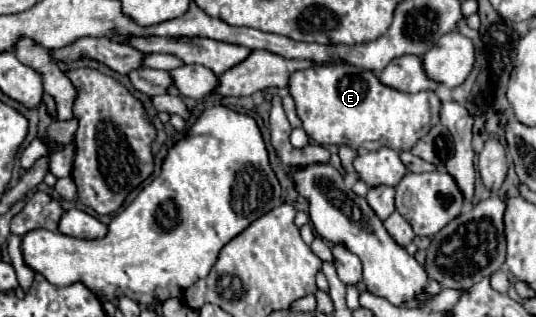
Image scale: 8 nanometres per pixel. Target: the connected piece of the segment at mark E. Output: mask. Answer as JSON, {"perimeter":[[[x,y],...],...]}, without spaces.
{"perimeter":[[[311,65],[307,69],[297,69],[289,77],[289,93],[295,101],[305,133],[319,145],[349,145],[353,149],[367,151],[389,147],[393,151],[407,151],[415,145],[415,141],[419,141],[419,137],[423,137],[423,133],[439,123],[441,101],[433,91],[403,93],[383,85],[375,73],[355,65]]]}

